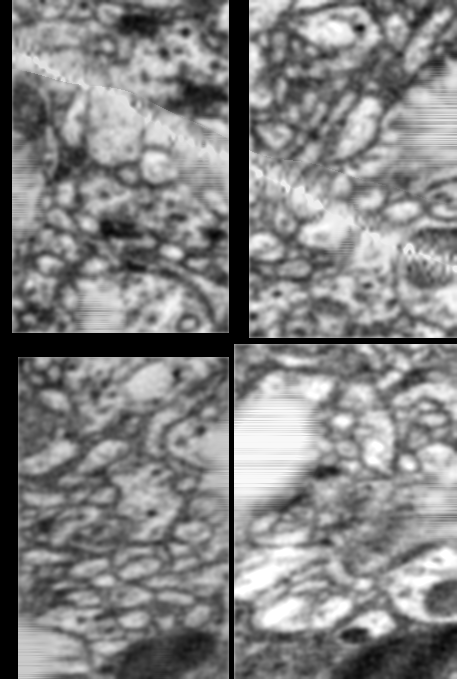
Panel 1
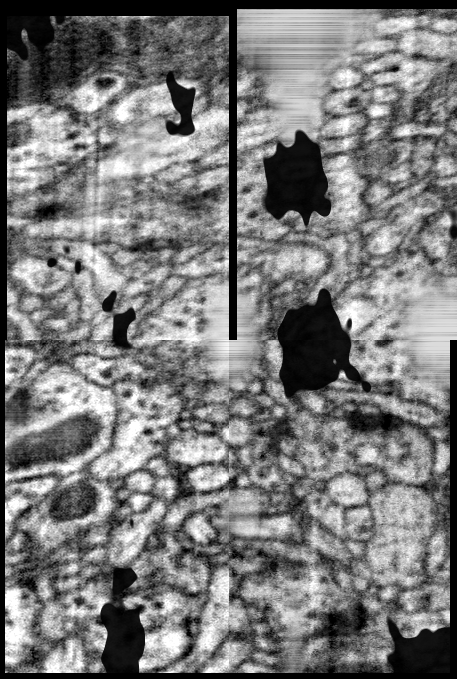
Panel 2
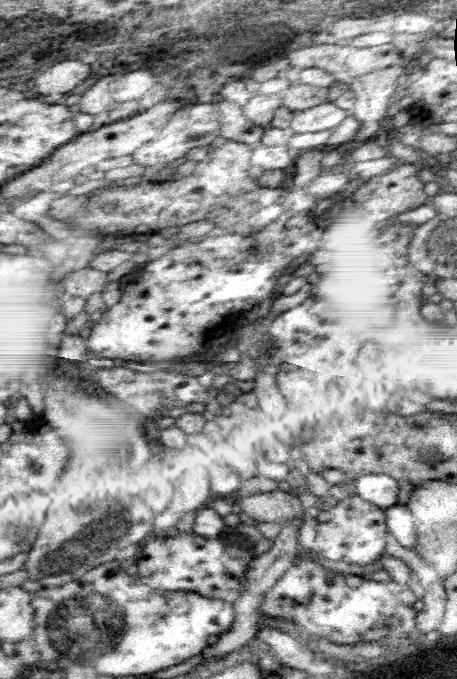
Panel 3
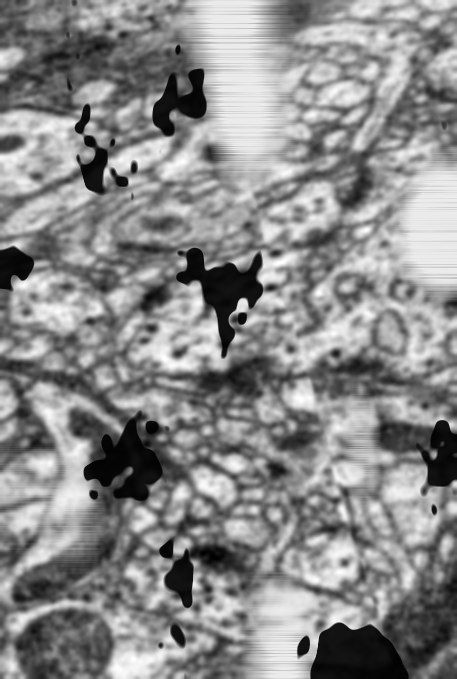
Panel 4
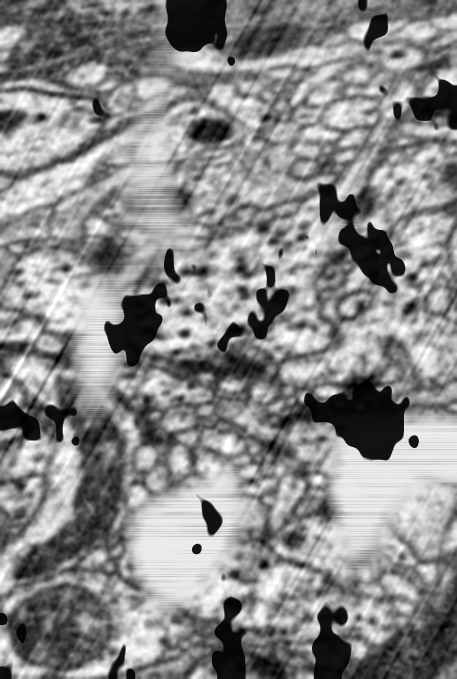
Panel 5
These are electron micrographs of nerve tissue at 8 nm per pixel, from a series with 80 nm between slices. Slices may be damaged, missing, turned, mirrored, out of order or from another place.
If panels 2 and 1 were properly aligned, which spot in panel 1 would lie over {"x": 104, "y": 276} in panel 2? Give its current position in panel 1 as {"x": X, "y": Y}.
{"x": 378, "y": 446}

